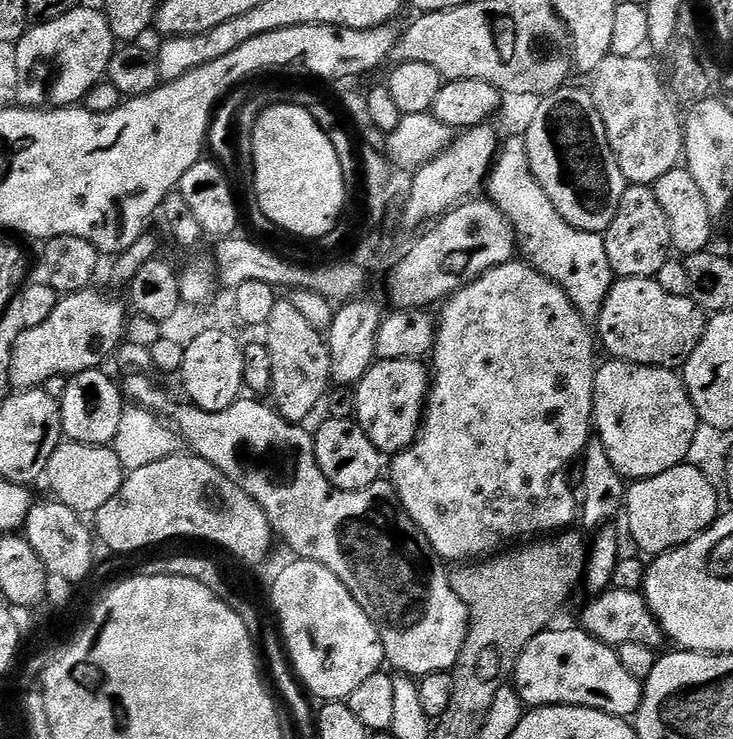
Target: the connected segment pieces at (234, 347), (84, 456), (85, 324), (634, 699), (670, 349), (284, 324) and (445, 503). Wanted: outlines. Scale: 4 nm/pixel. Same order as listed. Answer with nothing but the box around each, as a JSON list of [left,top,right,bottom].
[[178,327,244,412],[46,442,125,514],[9,286,126,389],[514,628,644,718],[598,278,706,369],[266,298,333,425],[390,258,598,562]]

